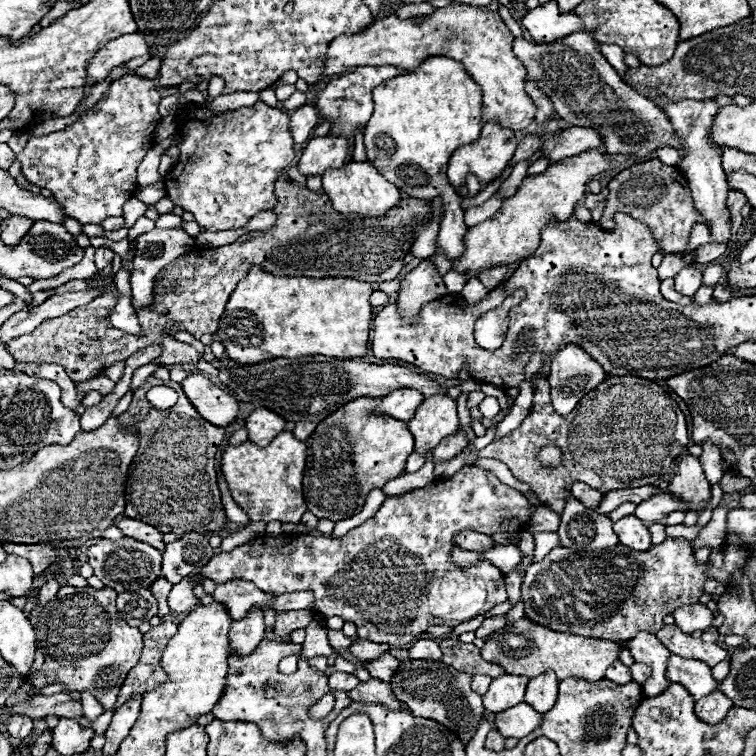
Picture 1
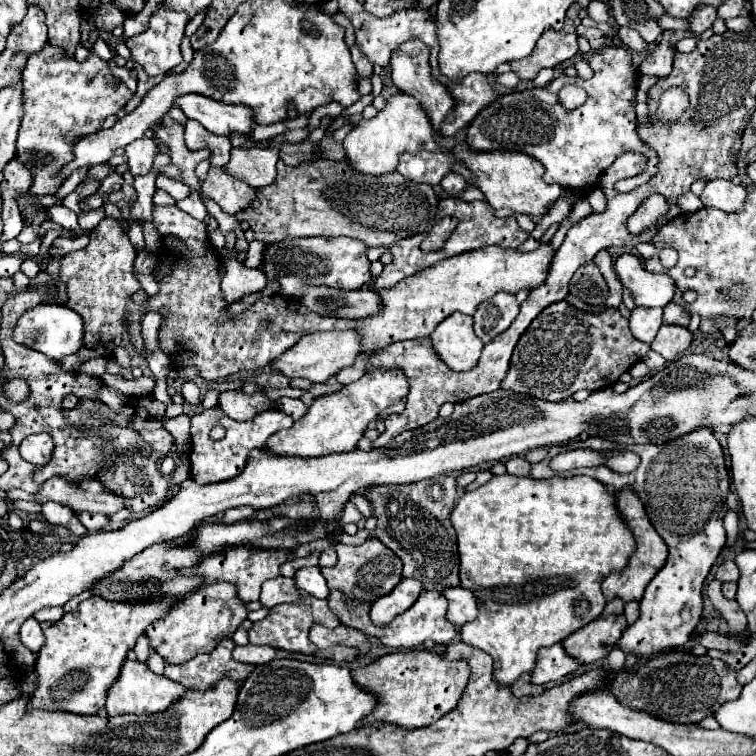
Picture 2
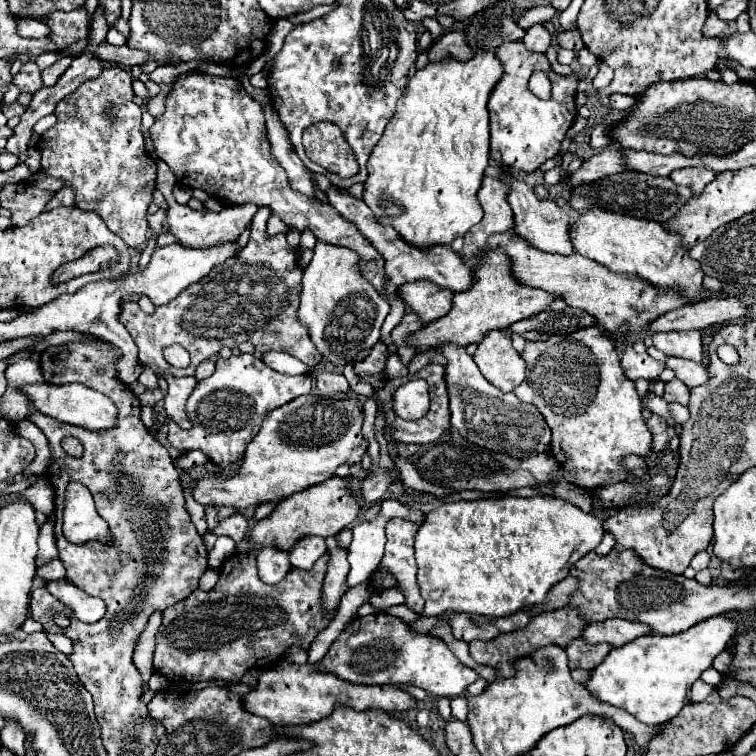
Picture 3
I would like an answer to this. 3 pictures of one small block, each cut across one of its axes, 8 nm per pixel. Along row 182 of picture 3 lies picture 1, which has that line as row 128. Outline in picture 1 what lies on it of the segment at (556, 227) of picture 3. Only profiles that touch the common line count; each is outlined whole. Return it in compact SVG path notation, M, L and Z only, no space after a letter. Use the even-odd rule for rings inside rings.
M450 4L438 8L434 14L426 16L418 26L412 20L398 20L388 16L374 22L368 30L360 34L342 34L334 38L328 46L324 68L318 82L328 82L356 66L396 66L404 70L414 70L428 56L448 56L464 64L466 72L482 88L482 118L498 120L500 126L510 130L526 130L536 116L536 106L524 90L524 66L512 54L514 36L502 22L500 14L488 16L476 6Z

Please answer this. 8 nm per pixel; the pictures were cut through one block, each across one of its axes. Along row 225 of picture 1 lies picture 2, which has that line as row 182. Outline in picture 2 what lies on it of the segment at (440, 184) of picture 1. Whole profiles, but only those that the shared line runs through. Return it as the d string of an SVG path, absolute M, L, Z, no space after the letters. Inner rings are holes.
M454 172L448 174L442 184L444 184L444 190L446 190L446 192L452 192L452 194L458 194L458 192L462 192L462 190L466 188L464 178L458 176L458 174L454 174Z

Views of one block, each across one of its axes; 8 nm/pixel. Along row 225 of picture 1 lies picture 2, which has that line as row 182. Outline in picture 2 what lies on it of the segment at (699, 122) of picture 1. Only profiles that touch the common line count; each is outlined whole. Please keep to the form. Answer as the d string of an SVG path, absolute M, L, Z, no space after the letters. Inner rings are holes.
M710 180L700 194L704 206L712 206L724 212L738 212L746 202L744 186L736 186L730 180Z

